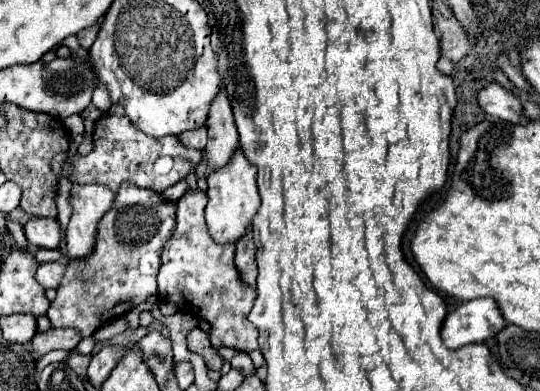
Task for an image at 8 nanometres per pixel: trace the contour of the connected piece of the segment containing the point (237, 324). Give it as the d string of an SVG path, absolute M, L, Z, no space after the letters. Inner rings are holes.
M188 191L178 201L176 211L176 229L166 241L162 251L162 267L158 273L158 297L174 305L190 305L192 315L204 319L212 325L212 347L232 347L240 351L258 349L256 327L248 321L256 293L252 287L240 281L234 265L234 245L220 247L208 235L204 221L204 207L208 203L206 193Z

